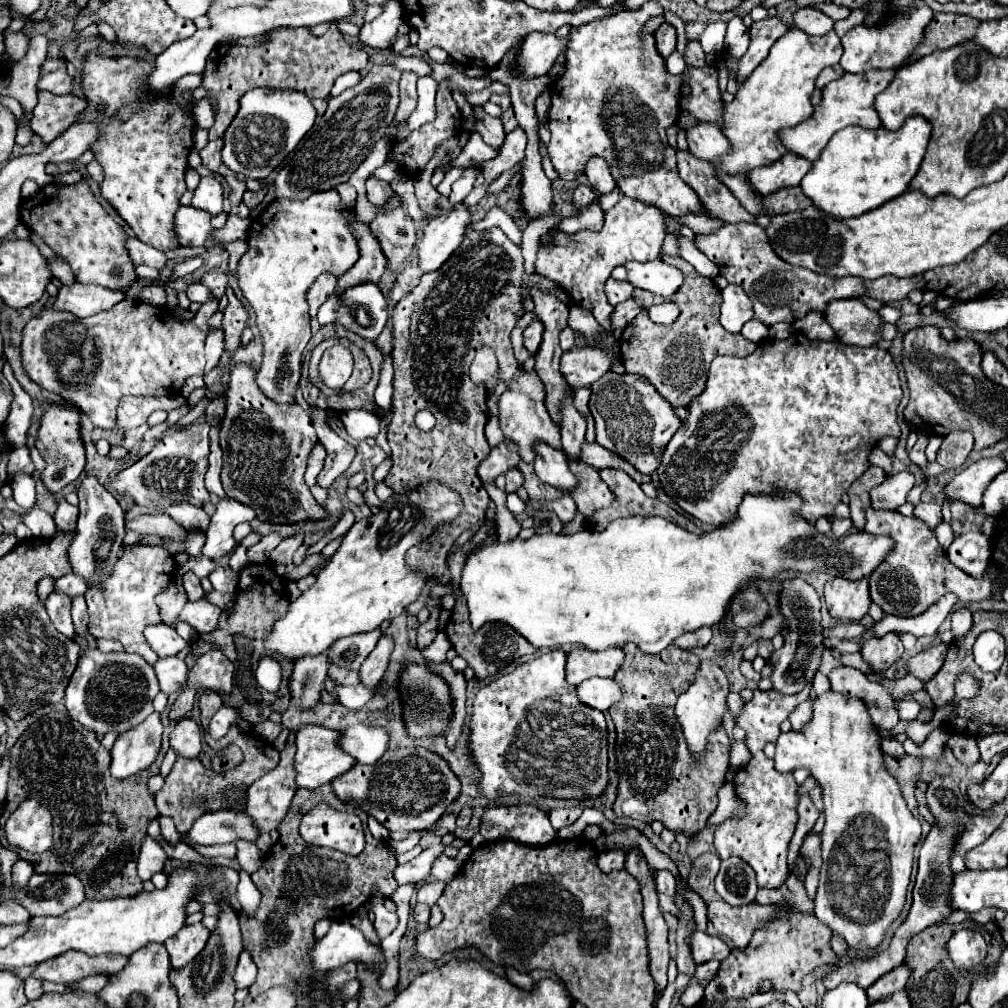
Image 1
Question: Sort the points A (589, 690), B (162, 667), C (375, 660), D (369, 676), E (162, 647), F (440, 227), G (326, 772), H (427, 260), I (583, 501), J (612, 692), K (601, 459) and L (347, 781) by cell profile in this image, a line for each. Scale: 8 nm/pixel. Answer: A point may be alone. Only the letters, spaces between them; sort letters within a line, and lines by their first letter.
A J
B
C D
E
F H
G
I
K
L

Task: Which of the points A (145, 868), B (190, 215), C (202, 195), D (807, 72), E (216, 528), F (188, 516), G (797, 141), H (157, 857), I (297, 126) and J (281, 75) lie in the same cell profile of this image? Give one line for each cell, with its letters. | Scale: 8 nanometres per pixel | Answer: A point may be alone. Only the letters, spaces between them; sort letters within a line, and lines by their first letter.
A H
B
C
D
E
F
G
I
J

